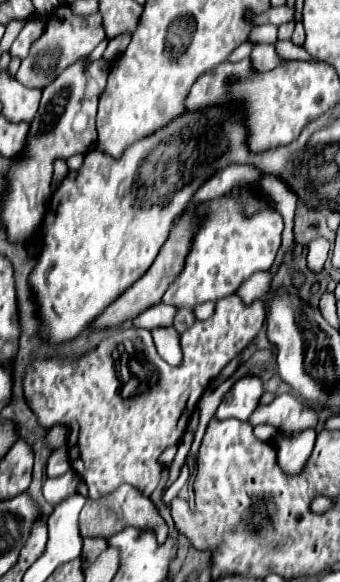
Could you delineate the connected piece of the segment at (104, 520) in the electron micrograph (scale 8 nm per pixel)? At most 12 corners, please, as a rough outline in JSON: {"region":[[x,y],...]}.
{"region":[[133,487],[87,501],[81,537],[109,539],[123,527],[149,527],[162,545],[167,525]]}

